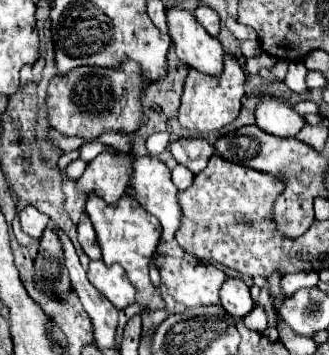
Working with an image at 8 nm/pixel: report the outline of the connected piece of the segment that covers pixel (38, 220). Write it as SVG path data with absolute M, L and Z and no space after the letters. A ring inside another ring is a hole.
M25 205L19 213L21 217L21 227L27 235L31 235L33 239L39 239L43 229L49 225L49 217L41 211L37 211L33 205Z

